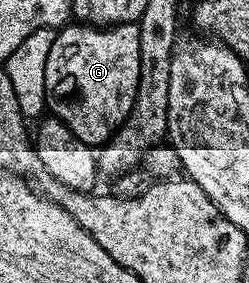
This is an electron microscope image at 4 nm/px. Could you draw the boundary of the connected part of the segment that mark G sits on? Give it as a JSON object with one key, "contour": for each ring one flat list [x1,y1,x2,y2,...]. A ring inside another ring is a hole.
{"contour":[[73,22,56,33,47,55,47,108,84,144,100,146,113,137,135,102,138,82,139,30,136,23,90,26]]}

